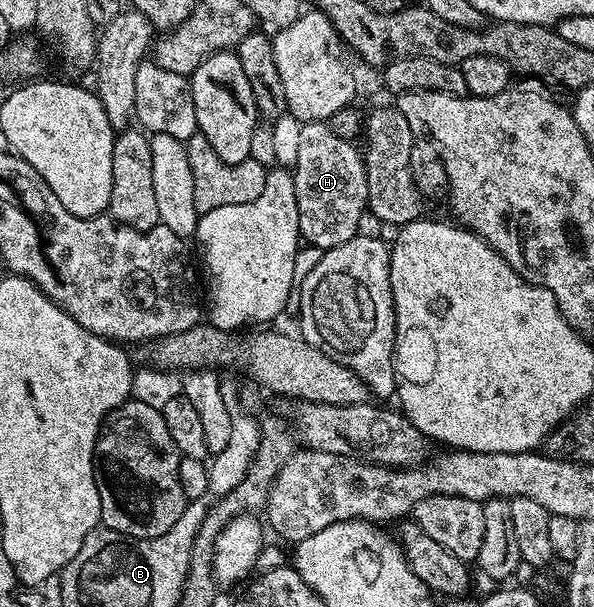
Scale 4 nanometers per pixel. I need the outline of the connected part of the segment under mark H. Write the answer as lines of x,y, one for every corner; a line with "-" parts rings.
309,122
302,124
298,156
292,170
297,200
297,215
301,237
312,247
321,250
336,248
351,240
360,232
363,215
367,213
368,177
366,162
362,152
357,151
354,142
339,137
328,122

